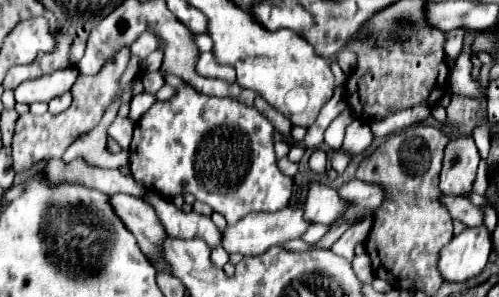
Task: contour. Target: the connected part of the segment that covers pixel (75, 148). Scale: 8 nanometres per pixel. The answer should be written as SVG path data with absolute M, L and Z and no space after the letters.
M116 96L98 126L94 130L90 130L90 132L78 136L68 146L68 150L64 152L62 160L64 162L72 162L74 158L84 158L86 162L90 162L96 168L122 168L122 166L126 168L128 166L128 154L126 152L112 154L106 148L106 138L108 138L106 130L116 118L120 106L121 100L119 96Z

